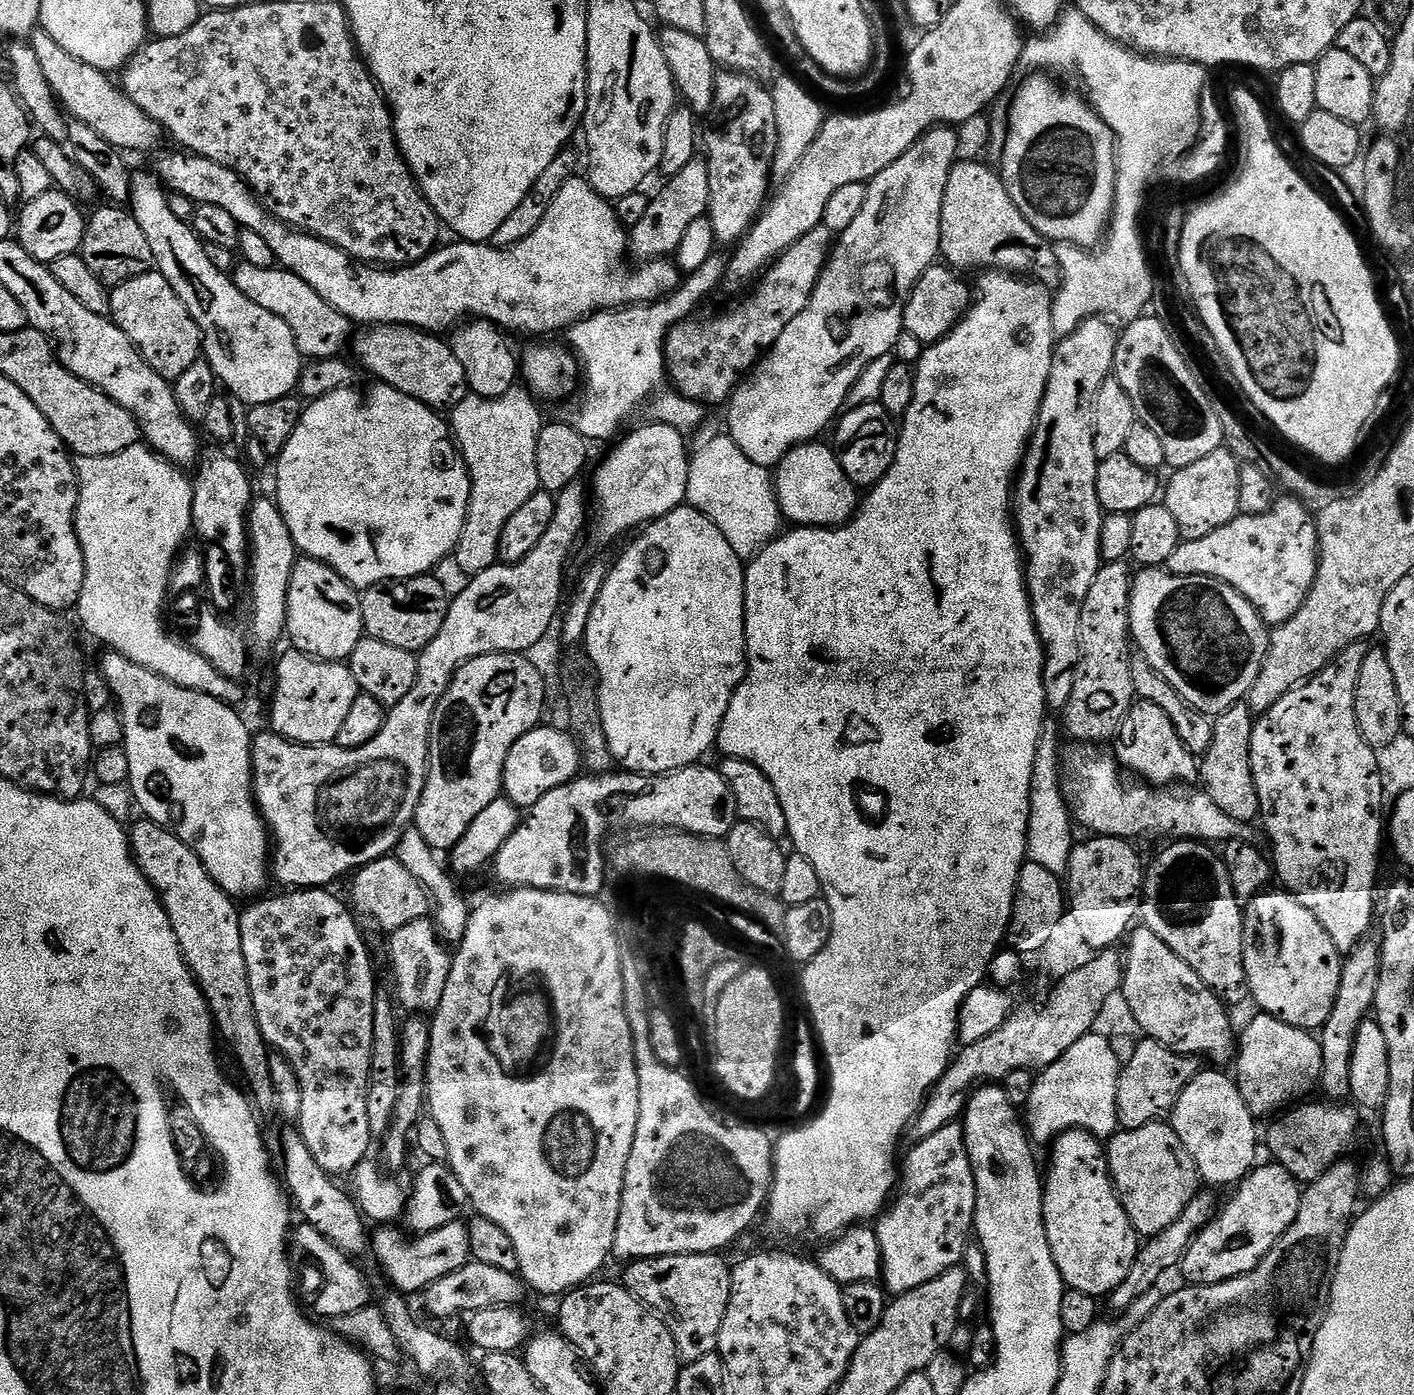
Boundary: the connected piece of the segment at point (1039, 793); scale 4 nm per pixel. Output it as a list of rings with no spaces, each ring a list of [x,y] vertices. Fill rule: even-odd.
[[[1052,722],[1045,723],[1044,739],[1040,741],[1040,749],[1036,755],[1036,778],[1032,789],[1032,820],[1028,824],[1027,859],[1060,876],[1067,871],[1070,854],[1076,845],[1076,837],[1074,838],[1072,834],[1074,816],[1070,811],[1069,801],[1067,804],[1063,794],[1060,793],[1060,776],[1056,773],[1056,744],[1052,741],[1055,736],[1056,728]]]

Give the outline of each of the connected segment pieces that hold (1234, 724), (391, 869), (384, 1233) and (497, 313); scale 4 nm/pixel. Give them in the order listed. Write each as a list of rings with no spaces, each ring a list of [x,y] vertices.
[[[1247,703],[1235,704],[1230,710],[1221,712],[1215,717],[1216,737],[1210,742],[1210,750],[1199,761],[1198,776],[1204,784],[1203,791],[1230,816],[1243,822],[1252,822],[1260,816],[1260,799],[1254,784],[1252,763],[1250,762],[1250,738],[1254,713],[1249,710]]]
[[[389,854],[364,865],[351,880],[351,907],[361,917],[369,916],[378,927],[385,928],[385,933],[397,932],[402,926],[410,926],[410,922],[425,919],[427,912],[424,911],[427,908],[429,911],[430,897],[424,885],[418,882],[418,878],[414,878],[414,874],[410,874],[410,870],[406,870],[406,866],[402,866],[395,855]]]
[[[463,1219],[455,1220],[438,1230],[425,1232],[415,1238],[407,1231],[399,1232],[396,1226],[380,1226],[371,1237],[370,1248],[371,1251],[376,1251],[376,1256],[380,1259],[385,1274],[392,1279],[392,1284],[396,1287],[393,1289],[397,1293],[423,1293],[429,1284],[438,1282],[438,1278],[446,1278],[446,1274],[454,1274],[473,1259],[474,1236],[469,1225],[464,1223]]]
[[[175,150],[156,160],[155,175],[169,193],[185,195],[196,206],[209,204],[222,206],[230,213],[230,218],[239,222],[241,229],[249,228],[259,234],[270,250],[274,250],[276,263],[281,268],[298,274],[338,311],[360,326],[383,326],[403,324],[409,328],[419,328],[422,332],[444,334],[455,329],[469,318],[489,320],[501,330],[513,328],[516,332],[529,332],[532,338],[540,338],[543,332],[560,332],[572,327],[579,320],[601,310],[630,308],[634,304],[651,304],[672,295],[682,283],[682,273],[671,259],[650,260],[639,265],[637,272],[624,268],[624,252],[629,251],[630,236],[618,217],[615,207],[599,196],[584,178],[573,178],[562,186],[550,214],[542,218],[542,226],[522,242],[512,248],[498,248],[491,243],[473,244],[455,242],[449,248],[437,247],[417,264],[407,266],[377,266],[353,260],[351,254],[336,248],[330,242],[319,240],[309,232],[299,231],[273,216],[265,201],[233,168],[222,166],[205,156],[195,155],[187,150]]]

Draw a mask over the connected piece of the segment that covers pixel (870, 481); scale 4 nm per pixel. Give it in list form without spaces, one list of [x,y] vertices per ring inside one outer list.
[[[873,402],[848,408],[839,417],[835,428],[835,447],[838,449],[840,465],[846,470],[850,482],[860,490],[872,489],[888,473],[896,457],[900,445],[897,417],[891,416],[879,402]]]

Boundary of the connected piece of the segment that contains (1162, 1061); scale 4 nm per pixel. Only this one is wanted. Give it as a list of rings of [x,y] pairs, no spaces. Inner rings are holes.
[[[1144,1038],[1141,1041],[1133,1047],[1132,1057],[1123,1065],[1120,1074],[1117,1116],[1121,1129],[1141,1128],[1167,1117],[1175,1108],[1182,1090],[1186,1090],[1198,1071],[1197,1061],[1193,1057],[1180,1055],[1160,1040]]]

